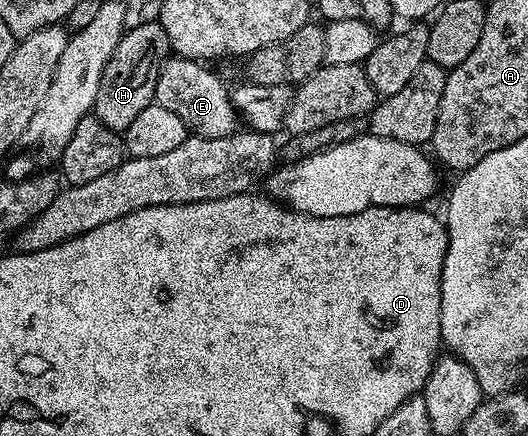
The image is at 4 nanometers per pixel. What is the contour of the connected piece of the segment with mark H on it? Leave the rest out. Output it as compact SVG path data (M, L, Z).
M160 20L143 23L134 29L126 28L103 71L103 79L99 79L99 95L95 95L92 116L116 133L124 134L133 120L148 105L154 104L156 81L170 53L167 31L163 31Z

